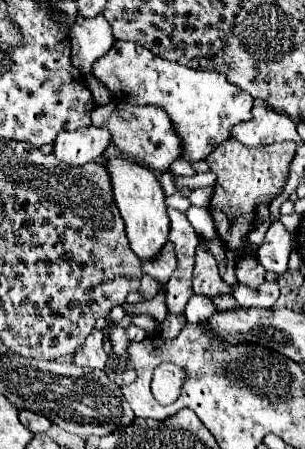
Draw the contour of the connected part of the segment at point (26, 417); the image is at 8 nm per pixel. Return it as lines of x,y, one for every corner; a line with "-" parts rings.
22,409
20,411
20,421
24,427
28,427
32,433
46,433
50,429
50,421
44,417
44,415
36,415
32,411
26,411

